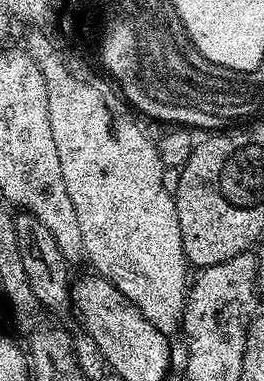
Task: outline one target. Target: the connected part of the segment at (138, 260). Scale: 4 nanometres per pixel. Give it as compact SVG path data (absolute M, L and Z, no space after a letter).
M44 37L42 43L45 50L33 50L29 54L31 60L35 60L42 68L51 132L54 133L55 146L59 153L63 182L78 217L84 255L87 260L89 258L92 264L90 267L119 288L119 292L127 296L165 337L174 337L173 334L180 331L182 312L185 310L189 262L182 248L176 199L170 189L169 192L167 190L163 176L165 167L158 154L157 145L135 122L130 105L110 81L91 82L79 78L69 70L63 52L50 38Z

